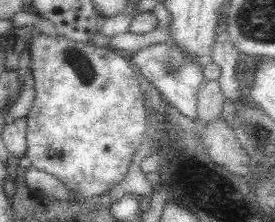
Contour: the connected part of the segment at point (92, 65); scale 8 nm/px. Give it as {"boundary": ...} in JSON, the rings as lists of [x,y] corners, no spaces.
{"boundary":[[[40,33],[33,38],[30,64],[35,80],[35,99],[27,119],[27,150],[31,166],[63,181],[75,191],[74,202],[106,194],[128,173],[133,154],[148,138],[142,84],[136,67],[118,50],[77,42],[65,36],[55,38]]]}

